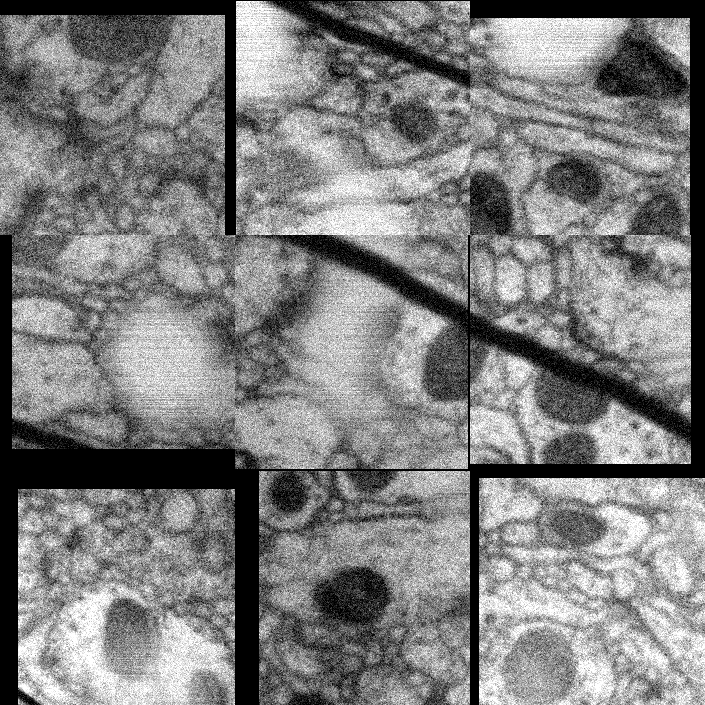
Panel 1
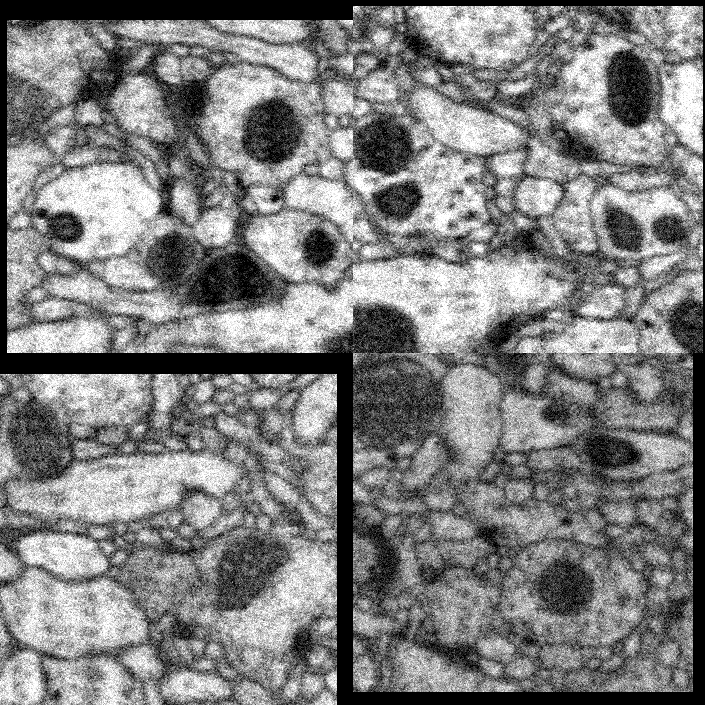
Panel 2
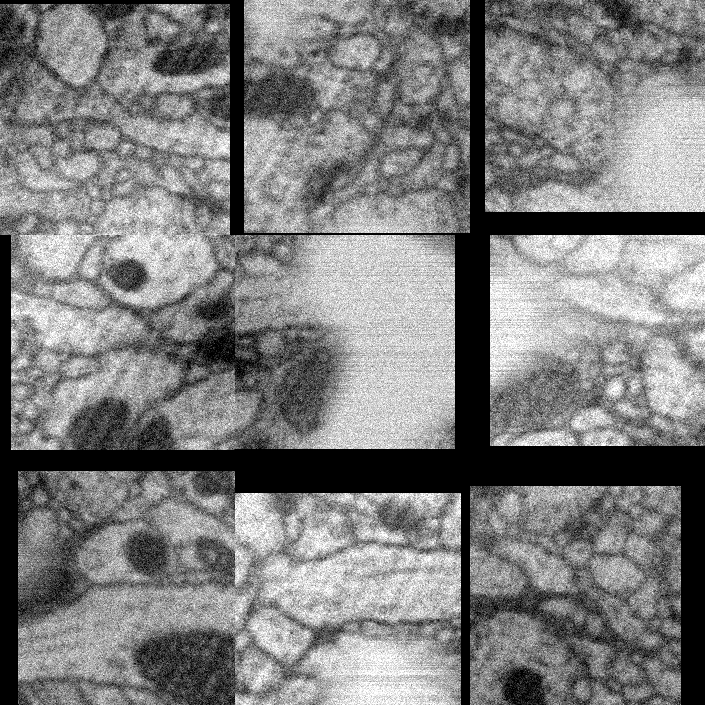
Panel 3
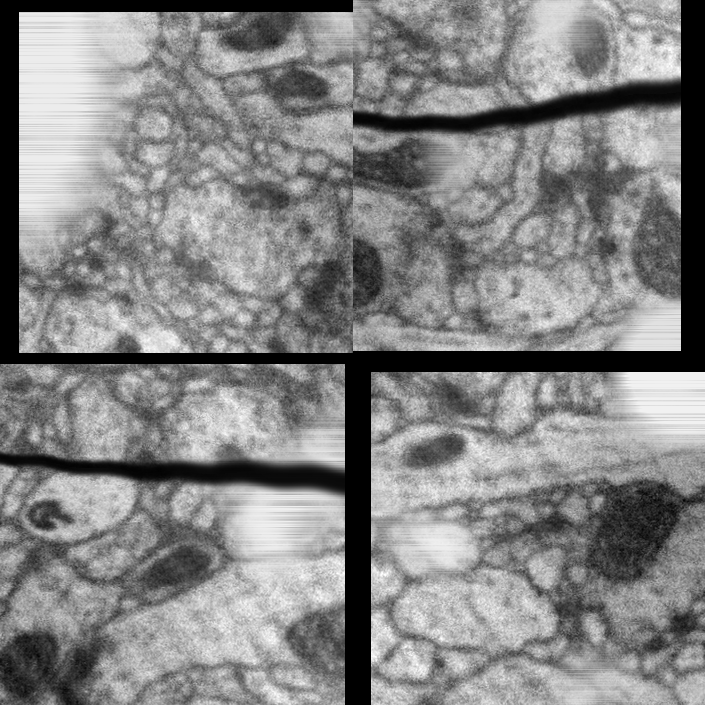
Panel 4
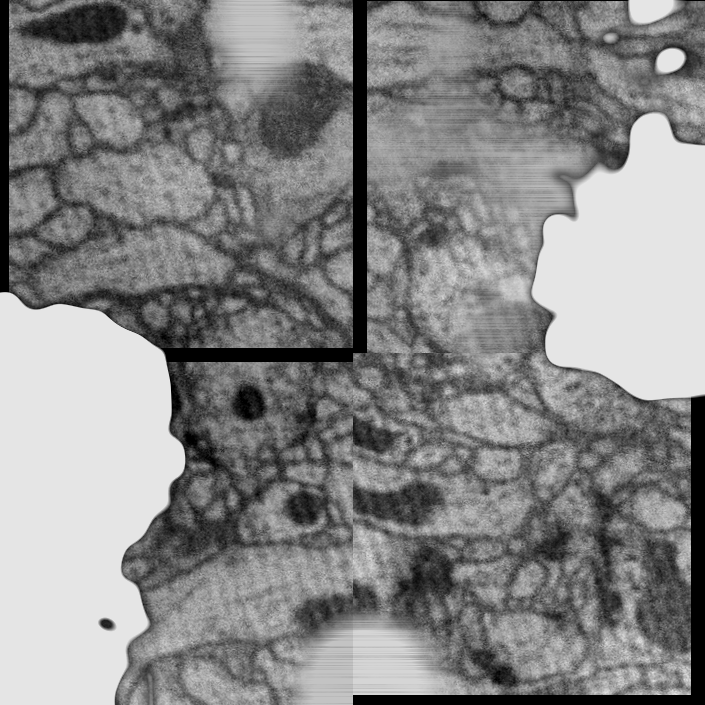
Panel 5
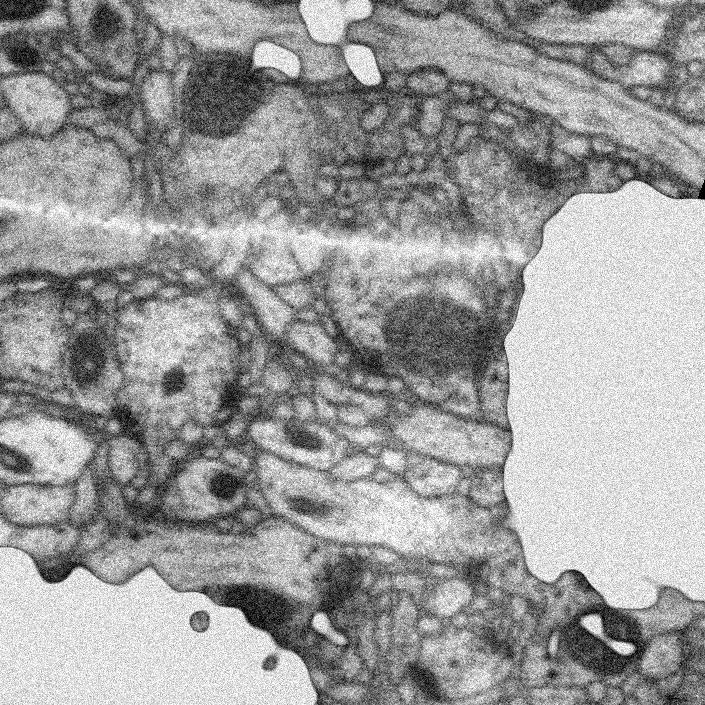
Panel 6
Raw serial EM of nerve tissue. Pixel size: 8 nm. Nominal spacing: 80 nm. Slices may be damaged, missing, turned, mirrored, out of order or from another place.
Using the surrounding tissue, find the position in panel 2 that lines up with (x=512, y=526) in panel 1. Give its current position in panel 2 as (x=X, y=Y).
(x=531, y=452)

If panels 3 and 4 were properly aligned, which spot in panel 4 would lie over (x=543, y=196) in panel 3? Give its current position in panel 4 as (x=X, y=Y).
(x=437, y=97)

